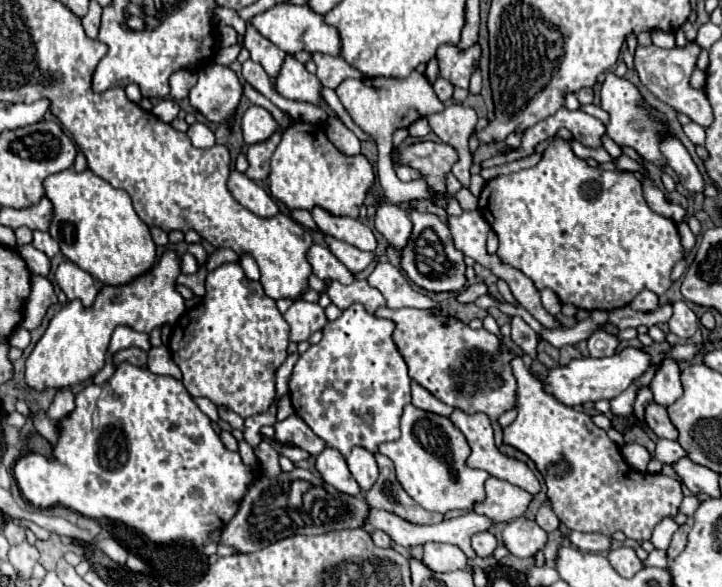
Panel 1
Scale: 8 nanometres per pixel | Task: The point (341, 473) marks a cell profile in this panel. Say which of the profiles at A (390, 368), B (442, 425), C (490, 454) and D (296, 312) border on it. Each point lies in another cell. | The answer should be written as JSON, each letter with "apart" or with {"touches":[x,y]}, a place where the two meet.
{"A":{"touches":[337,450]},"B":"apart","C":"apart","D":"apart"}

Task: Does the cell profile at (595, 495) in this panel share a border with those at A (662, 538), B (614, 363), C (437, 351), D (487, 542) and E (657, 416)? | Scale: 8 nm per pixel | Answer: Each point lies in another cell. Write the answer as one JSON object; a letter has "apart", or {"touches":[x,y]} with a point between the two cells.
{"A":{"touches":[657,525]},"B":{"touches":[557,398]},"C":{"touches":[516,381]},"D":"apart","E":"apart"}

